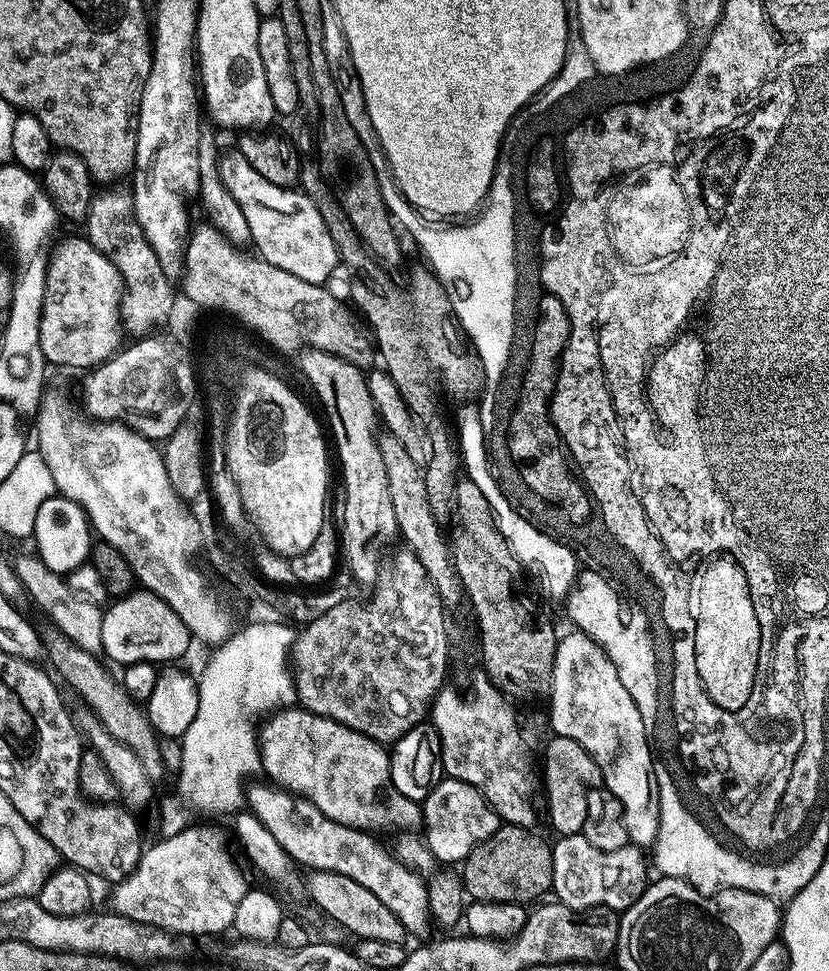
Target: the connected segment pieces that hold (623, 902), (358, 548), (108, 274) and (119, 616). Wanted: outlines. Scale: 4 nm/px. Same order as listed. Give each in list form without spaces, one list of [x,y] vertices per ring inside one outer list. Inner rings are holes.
[[[583,833],[559,837],[552,844],[554,874],[551,889],[555,899],[577,912],[595,906],[623,912],[637,901],[648,885],[650,875],[646,872],[642,852],[641,847],[633,844],[616,850],[599,850],[587,842]]]
[[[305,351],[299,357],[300,368],[316,391],[324,412],[328,415],[330,436],[336,439],[334,452],[340,455],[340,468],[344,471],[344,529],[339,529],[342,556],[352,568],[360,572],[377,571],[384,547],[397,539],[393,503],[390,502],[385,463],[379,454],[377,435],[372,434],[372,420],[377,417],[370,398],[367,375],[356,364],[346,362],[329,352]],[[332,427],[332,432],[331,428]],[[377,563],[377,564],[376,564]]]
[[[83,235],[68,236],[54,248],[44,270],[40,349],[49,365],[92,370],[115,356],[122,337],[120,271]]]
[[[132,590],[127,595],[113,599],[104,608],[102,618],[103,655],[109,656],[119,666],[146,662],[157,666],[176,662],[190,645],[188,627],[162,598],[147,590]]]

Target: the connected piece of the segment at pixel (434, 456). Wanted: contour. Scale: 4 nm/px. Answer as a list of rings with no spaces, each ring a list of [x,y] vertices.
[[[316,168],[303,173],[302,188],[318,206],[330,236],[334,238],[336,254],[341,265],[352,271],[356,281],[352,284],[351,303],[366,321],[374,337],[378,356],[384,359],[383,371],[398,386],[401,398],[406,402],[408,411],[417,421],[424,423],[428,440],[432,443],[432,453],[428,465],[423,465],[423,478],[426,484],[426,497],[430,510],[440,526],[446,525],[454,516],[454,501],[458,481],[458,452],[454,440],[448,437],[448,424],[440,413],[440,400],[436,391],[441,388],[448,396],[461,402],[471,401],[471,396],[481,391],[482,369],[475,351],[470,350],[462,335],[462,329],[452,315],[452,303],[448,292],[438,277],[427,267],[421,266],[408,280],[408,288],[399,288],[387,276],[385,265],[381,264],[360,241],[346,210],[338,199],[337,193],[328,189],[329,181]]]

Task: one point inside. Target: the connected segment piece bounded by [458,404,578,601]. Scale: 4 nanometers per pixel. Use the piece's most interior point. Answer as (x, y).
(554, 561)

